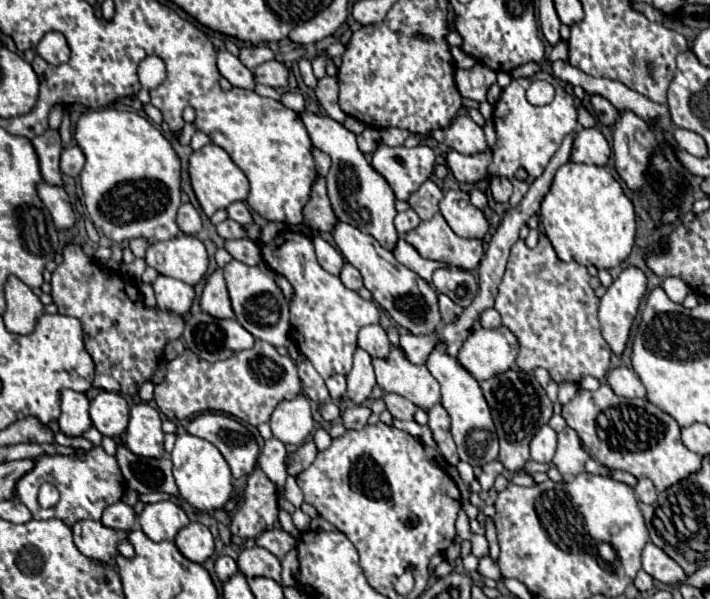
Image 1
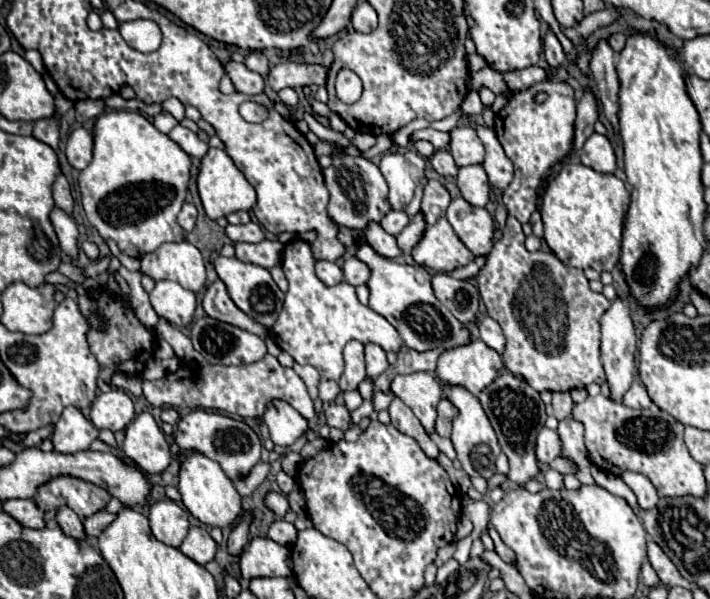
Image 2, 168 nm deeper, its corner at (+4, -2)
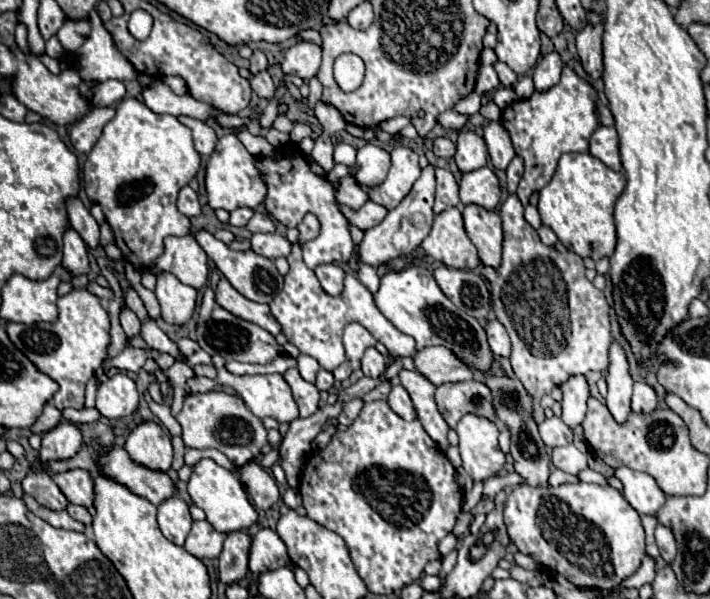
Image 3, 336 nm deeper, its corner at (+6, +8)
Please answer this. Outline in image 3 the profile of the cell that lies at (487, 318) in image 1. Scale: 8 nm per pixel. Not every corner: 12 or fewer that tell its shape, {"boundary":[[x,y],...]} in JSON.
{"boundary":[[498,320],[486,324],[488,344],[496,356],[510,356],[506,328]]}

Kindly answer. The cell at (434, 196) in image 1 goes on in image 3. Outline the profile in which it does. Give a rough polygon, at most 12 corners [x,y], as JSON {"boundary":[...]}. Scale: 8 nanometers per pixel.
{"boundary":[[436,168],[434,212],[458,206],[458,184],[450,170]]}

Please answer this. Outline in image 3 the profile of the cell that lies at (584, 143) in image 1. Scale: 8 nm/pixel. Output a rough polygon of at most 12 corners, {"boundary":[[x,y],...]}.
{"boundary":[[600,126],[590,138],[590,154],[612,170],[622,170],[618,132]]}

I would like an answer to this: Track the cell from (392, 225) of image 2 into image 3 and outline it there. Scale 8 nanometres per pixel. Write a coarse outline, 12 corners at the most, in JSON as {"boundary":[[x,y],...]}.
{"boundary":[[368,200],[358,212],[340,204],[352,226],[364,232],[380,224],[388,210]]}

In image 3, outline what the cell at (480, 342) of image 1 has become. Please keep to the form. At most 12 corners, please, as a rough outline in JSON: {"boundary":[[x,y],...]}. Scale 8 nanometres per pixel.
{"boundary":[[418,350],[414,370],[434,386],[474,378],[450,350]]}

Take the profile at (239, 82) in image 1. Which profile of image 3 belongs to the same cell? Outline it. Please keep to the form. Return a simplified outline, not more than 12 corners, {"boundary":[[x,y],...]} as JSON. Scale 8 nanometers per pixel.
{"boundary":[[268,72],[252,76],[250,86],[260,98],[270,100],[276,90]]}

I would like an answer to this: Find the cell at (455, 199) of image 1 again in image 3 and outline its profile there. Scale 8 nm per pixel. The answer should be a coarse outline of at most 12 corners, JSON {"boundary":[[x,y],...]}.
{"boundary":[[474,204],[462,210],[484,266],[502,260],[502,218]]}

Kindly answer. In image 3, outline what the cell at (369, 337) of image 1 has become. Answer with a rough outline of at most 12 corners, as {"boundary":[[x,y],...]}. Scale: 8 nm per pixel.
{"boundary":[[376,348],[362,358],[364,376],[378,378],[386,370],[386,358]]}

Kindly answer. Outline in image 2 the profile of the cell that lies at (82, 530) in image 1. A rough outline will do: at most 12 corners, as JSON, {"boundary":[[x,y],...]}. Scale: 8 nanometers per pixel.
{"boundary":[[60,508],[56,524],[74,540],[88,540],[84,520],[70,508]]}

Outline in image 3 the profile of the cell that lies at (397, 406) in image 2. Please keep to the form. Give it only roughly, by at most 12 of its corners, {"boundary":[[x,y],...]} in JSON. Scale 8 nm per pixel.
{"boundary":[[402,384],[392,386],[388,404],[404,420],[416,418]]}

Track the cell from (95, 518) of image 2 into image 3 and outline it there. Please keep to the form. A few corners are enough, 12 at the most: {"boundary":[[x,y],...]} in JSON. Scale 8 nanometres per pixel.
{"boundary":[[68,504],[68,514],[90,528],[92,516],[84,506]]}

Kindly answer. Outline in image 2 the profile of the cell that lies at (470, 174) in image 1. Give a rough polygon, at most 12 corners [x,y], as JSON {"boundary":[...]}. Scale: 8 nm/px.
{"boundary":[[480,164],[458,170],[458,188],[472,206],[486,206],[490,184]]}

